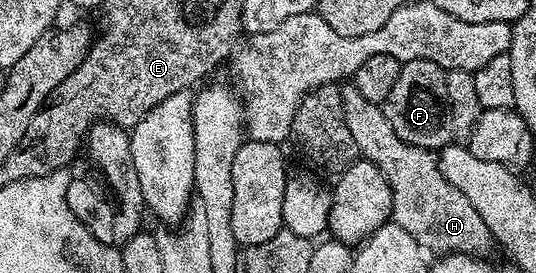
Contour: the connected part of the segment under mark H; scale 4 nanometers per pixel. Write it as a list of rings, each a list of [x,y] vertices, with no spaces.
[[[353,82],[347,83],[341,93],[344,122],[348,122],[348,130],[352,130],[359,157],[375,164],[380,174],[388,178],[388,186],[392,190],[393,223],[404,226],[404,230],[408,230],[418,245],[430,254],[486,254],[489,248],[493,249],[494,236],[488,226],[484,226],[484,218],[480,218],[472,202],[468,202],[468,198],[456,190],[456,186],[443,178],[438,169],[437,155],[401,140],[392,130],[392,122],[388,122],[381,107],[368,102],[368,98],[356,90]]]

